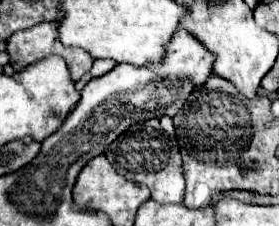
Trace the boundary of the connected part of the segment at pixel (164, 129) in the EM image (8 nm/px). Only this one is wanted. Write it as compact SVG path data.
M155 117L131 125L105 151L105 157L119 175L129 181L143 183L157 203L181 203L185 195L185 179L181 171L181 155L175 139L173 121L169 117Z

